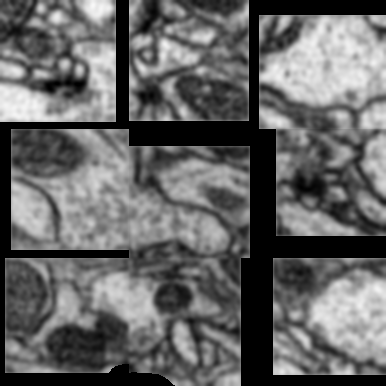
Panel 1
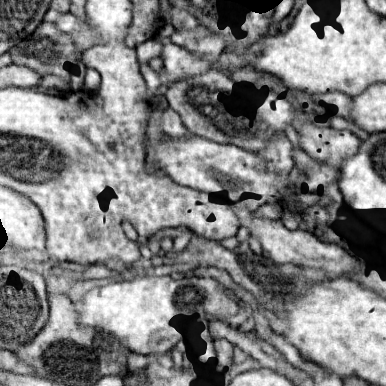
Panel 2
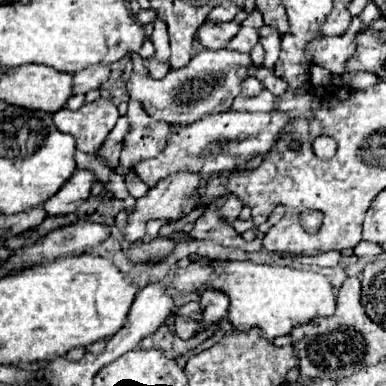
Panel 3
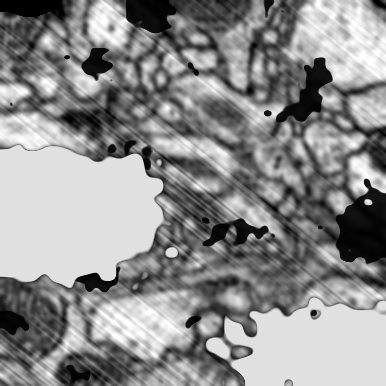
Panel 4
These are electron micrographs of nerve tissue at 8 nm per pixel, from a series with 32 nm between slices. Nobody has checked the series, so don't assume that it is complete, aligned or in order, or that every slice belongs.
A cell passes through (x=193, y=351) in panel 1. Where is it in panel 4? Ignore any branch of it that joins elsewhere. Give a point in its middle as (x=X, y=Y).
(x=207, y=322)

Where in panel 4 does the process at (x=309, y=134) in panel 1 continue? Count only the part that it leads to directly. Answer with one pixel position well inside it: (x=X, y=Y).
(x=268, y=155)

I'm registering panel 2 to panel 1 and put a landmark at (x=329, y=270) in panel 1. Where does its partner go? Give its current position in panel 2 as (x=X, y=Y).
(x=314, y=282)

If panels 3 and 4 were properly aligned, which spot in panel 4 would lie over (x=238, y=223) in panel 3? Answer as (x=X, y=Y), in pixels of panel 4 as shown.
(x=185, y=247)

